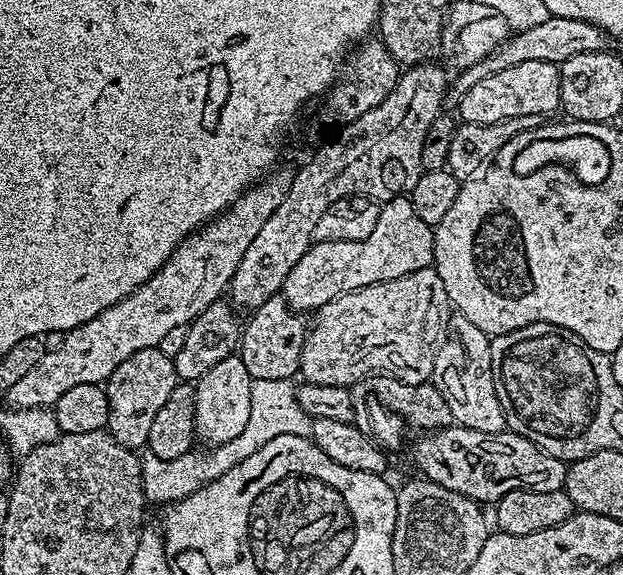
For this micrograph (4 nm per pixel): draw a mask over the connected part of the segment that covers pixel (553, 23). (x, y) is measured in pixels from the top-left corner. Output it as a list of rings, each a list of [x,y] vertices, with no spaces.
[[[549,16],[547,22],[539,22],[539,26],[531,26],[514,31],[504,44],[500,44],[483,62],[475,62],[475,66],[460,69],[452,77],[451,87],[445,95],[444,103],[449,106],[456,106],[461,101],[461,96],[483,82],[491,74],[499,74],[499,70],[511,70],[511,66],[519,66],[519,62],[551,62],[560,65],[567,62],[567,58],[575,58],[575,54],[591,54],[592,52],[606,51],[606,32],[597,28],[591,22],[583,22],[579,18],[559,18]]]

